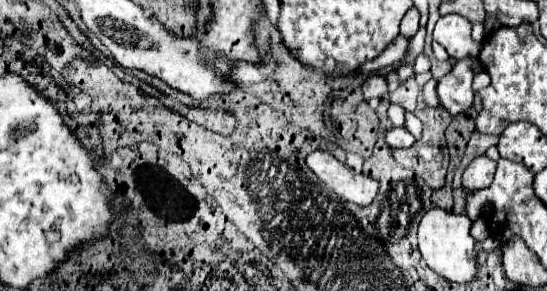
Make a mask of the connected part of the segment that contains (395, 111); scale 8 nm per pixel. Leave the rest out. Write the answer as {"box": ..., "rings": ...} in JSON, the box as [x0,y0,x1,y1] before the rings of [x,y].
{"box":[388,104,406,128],"rings":[[[392,104],[392,106],[388,108],[388,118],[392,120],[394,126],[402,126],[402,128],[406,126],[406,112],[404,112],[402,106],[394,106],[394,104]]]}

